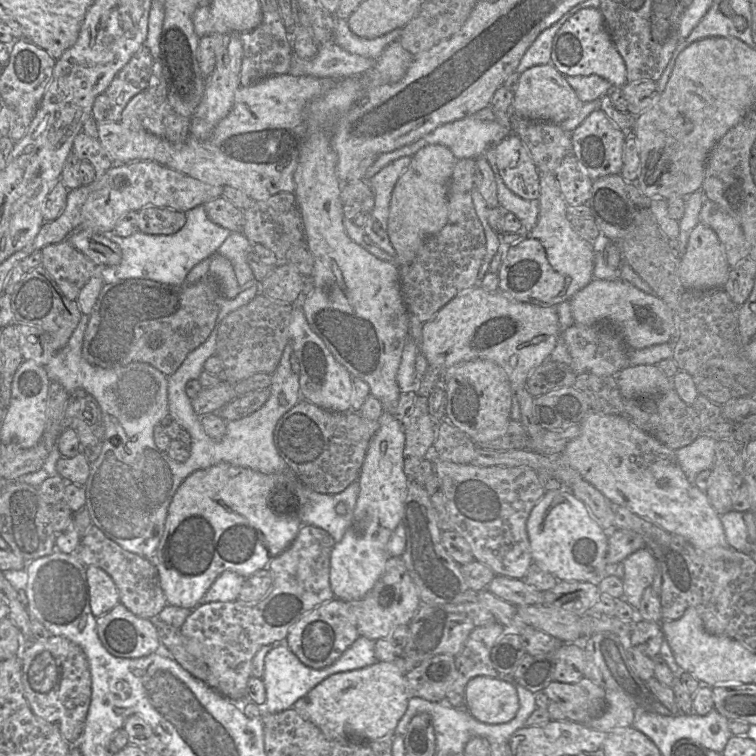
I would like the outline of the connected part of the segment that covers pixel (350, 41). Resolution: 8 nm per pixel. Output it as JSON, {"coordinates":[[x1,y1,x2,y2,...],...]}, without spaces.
{"coordinates":[[334,15,335,43,344,50,364,57,378,60,385,48,399,39,402,29,394,29,380,37,367,39,354,34,347,23,347,19,341,19]]}

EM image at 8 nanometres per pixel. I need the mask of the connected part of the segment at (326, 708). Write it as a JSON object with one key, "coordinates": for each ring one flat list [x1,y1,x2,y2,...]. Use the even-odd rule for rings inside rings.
{"coordinates":[[403,658,392,662,376,661,361,669,333,674,299,698,293,708,331,740,371,742,395,735,409,700,404,692,402,664]]}

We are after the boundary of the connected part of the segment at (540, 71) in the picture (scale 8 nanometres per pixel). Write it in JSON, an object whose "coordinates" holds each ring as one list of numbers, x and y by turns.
{"coordinates":[[551,63,528,68,519,75,517,89,513,92,515,117,524,117,560,124,572,117,581,107,579,98,562,75]]}

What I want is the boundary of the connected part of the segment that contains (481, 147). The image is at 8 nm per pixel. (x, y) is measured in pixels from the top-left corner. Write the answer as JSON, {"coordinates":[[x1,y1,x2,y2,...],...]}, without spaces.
{"coordinates":[[468,116,460,120,455,120,440,125,432,132,428,133,427,135,421,137,420,139,416,140,411,144,403,146,392,152,378,155,376,157,375,162,367,169,363,180,369,182,369,180,372,179,375,174,377,174,382,168,384,168,389,163,402,157,412,157,421,148,433,144,440,144,446,146,450,149,450,151,457,160,467,158,476,159,479,156,482,156,489,147,495,146,496,143,500,142,510,133,513,133,511,132,511,129,506,129,496,120,483,121,475,118,474,116]]}

